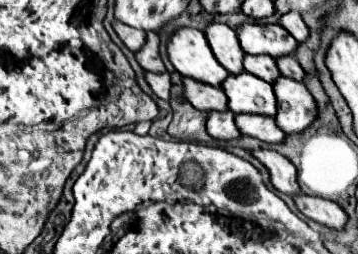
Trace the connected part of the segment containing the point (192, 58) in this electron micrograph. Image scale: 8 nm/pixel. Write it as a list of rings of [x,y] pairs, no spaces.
[[[179,29],[169,45],[167,45],[167,53],[171,63],[175,65],[175,69],[185,75],[191,77],[195,81],[213,85],[213,87],[221,87],[223,81],[231,75],[213,55],[205,33],[197,31],[197,29]]]

